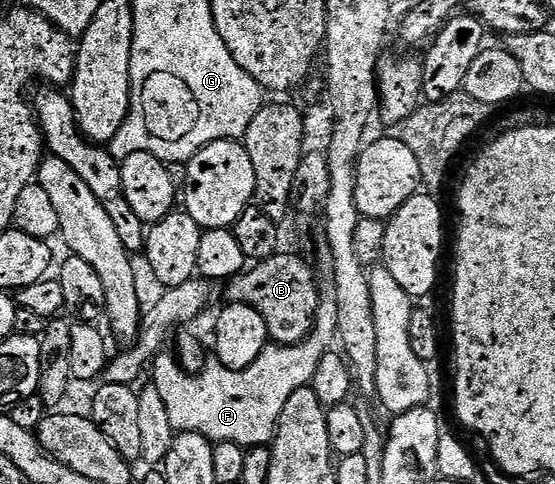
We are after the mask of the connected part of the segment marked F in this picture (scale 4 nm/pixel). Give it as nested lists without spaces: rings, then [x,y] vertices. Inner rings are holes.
[[[333,312],[323,314],[322,320],[315,326],[314,332],[297,345],[269,344],[262,355],[243,371],[233,371],[230,367],[217,366],[205,368],[198,374],[184,370],[179,360],[166,351],[155,355],[151,367],[152,385],[162,397],[163,405],[169,417],[169,423],[177,432],[195,432],[203,435],[213,443],[234,443],[245,449],[267,446],[273,442],[277,432],[278,417],[289,397],[297,389],[309,386],[325,362],[324,355],[338,341],[337,317]]]

